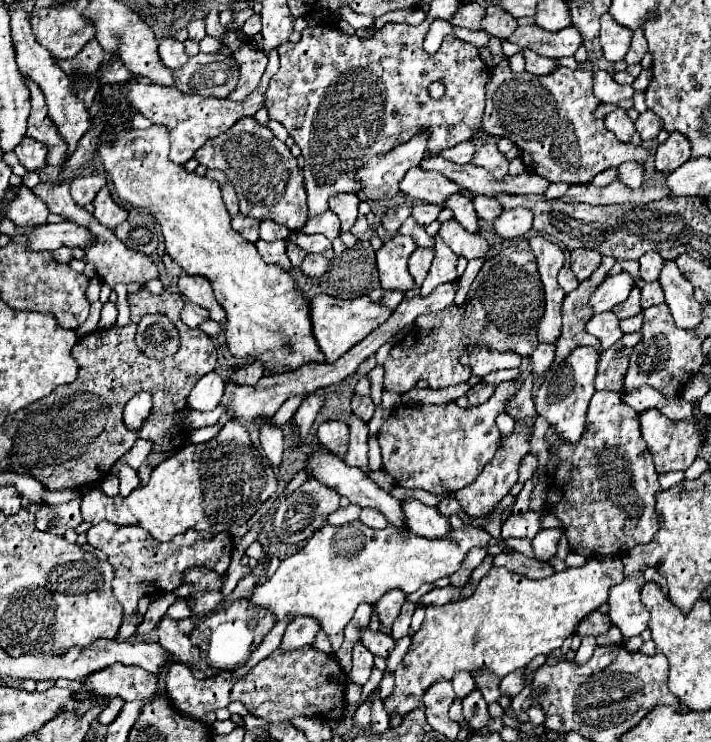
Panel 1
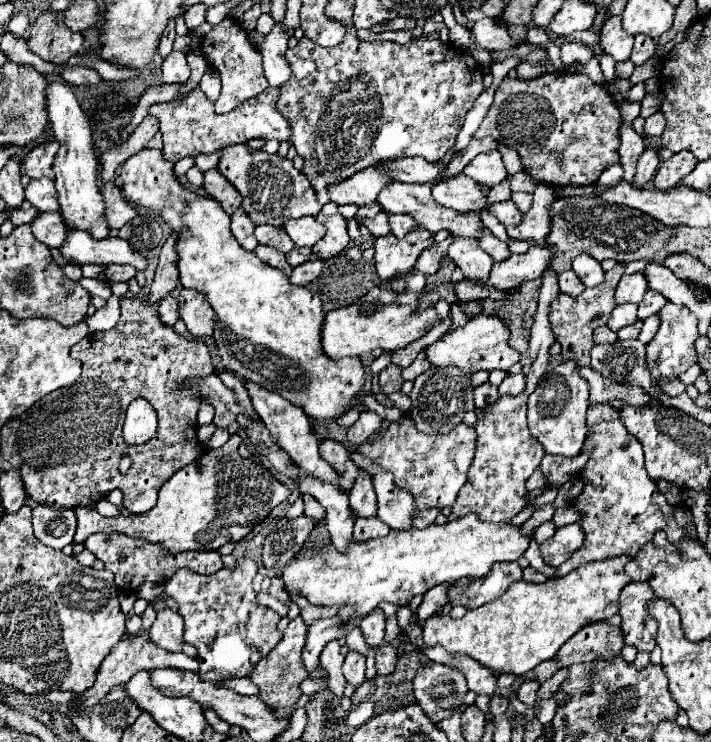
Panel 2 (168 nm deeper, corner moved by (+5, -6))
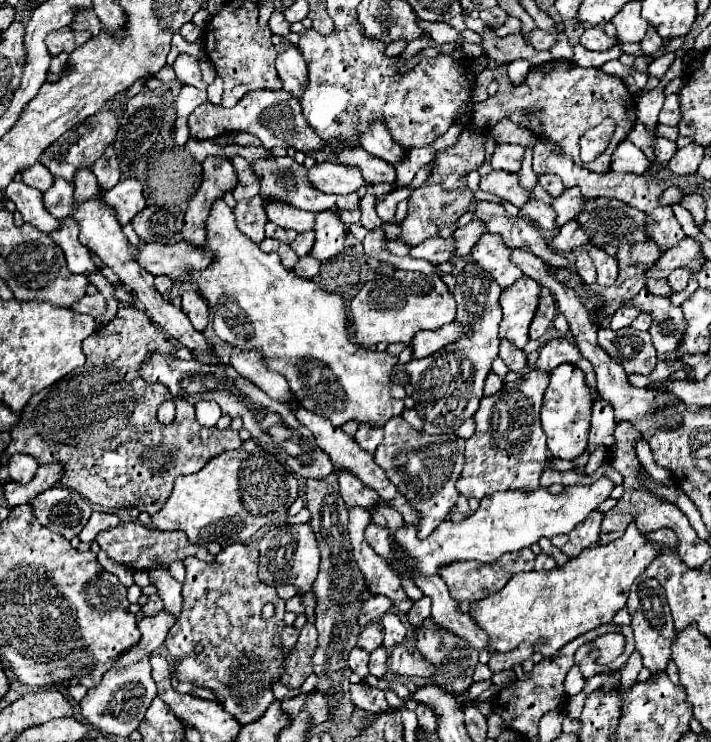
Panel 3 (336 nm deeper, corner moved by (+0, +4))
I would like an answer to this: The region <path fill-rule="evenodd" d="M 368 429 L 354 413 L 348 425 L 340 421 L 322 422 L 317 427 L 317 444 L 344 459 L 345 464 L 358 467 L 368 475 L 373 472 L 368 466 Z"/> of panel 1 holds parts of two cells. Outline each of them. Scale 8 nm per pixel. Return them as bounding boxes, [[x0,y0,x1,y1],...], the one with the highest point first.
[[343,413,373,475],[317,422,349,459]]

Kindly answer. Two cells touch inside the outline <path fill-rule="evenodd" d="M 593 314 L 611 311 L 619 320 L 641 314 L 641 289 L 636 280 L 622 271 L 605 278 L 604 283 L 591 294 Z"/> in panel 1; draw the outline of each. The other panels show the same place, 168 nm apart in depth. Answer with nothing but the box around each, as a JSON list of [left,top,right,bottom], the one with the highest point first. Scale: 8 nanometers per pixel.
[[591,271,639,314],[611,286,642,321]]

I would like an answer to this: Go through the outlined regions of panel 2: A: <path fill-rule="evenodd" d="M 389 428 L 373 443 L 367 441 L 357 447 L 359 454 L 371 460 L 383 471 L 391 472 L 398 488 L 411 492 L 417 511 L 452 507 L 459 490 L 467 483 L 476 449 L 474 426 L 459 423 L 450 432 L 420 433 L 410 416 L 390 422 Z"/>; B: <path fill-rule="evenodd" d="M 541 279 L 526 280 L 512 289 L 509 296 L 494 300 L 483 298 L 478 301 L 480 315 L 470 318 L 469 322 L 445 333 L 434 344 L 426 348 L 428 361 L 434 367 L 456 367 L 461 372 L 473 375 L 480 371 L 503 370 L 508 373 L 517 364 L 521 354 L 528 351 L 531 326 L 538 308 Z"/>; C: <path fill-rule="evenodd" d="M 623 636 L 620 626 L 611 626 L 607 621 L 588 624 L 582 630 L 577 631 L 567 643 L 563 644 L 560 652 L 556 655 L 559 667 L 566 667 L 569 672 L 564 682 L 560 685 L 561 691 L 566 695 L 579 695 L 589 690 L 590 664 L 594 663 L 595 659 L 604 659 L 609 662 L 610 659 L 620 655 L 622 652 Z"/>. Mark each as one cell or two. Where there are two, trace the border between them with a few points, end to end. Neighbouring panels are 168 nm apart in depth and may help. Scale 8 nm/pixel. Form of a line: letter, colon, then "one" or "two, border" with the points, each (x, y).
A: one
B: two, border (480, 314), (497, 316), (507, 327), (509, 333), (507, 342), (520, 354)
C: one

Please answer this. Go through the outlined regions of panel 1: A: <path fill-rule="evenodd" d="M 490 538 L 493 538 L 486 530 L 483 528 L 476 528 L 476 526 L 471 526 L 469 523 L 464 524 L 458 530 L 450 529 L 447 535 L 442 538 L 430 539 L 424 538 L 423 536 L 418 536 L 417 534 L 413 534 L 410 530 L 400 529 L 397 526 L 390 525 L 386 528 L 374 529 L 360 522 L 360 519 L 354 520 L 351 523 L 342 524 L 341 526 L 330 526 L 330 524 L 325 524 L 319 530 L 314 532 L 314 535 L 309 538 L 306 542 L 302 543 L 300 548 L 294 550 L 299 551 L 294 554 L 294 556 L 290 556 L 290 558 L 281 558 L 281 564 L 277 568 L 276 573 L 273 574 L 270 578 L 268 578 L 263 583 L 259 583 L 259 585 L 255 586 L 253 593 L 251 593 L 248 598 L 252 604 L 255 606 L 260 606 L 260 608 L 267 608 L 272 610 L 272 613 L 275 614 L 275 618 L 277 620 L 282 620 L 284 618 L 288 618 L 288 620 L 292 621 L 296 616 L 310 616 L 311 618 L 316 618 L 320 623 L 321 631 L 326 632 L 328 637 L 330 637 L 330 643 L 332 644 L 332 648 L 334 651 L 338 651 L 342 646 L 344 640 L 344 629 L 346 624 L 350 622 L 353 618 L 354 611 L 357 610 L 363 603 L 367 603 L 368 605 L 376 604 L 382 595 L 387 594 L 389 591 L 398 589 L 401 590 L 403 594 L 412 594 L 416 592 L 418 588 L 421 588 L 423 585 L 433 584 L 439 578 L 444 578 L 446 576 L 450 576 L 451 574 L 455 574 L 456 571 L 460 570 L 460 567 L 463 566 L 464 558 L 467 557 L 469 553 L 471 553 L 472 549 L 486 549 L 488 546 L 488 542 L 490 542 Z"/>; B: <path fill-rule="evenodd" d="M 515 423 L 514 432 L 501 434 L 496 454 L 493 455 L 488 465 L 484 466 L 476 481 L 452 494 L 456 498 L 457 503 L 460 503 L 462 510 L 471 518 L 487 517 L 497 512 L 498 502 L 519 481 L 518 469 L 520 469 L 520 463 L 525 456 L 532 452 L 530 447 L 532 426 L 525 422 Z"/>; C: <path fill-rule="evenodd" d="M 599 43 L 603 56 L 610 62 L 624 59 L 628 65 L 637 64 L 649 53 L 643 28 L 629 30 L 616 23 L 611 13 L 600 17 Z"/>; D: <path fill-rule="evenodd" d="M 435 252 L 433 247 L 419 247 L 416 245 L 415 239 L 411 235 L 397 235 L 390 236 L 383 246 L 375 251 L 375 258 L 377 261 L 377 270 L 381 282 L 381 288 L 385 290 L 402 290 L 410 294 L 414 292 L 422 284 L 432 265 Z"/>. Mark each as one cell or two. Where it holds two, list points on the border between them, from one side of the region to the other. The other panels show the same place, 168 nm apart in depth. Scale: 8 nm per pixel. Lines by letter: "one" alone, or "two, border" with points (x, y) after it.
A: one
B: one
C: two, border (633, 31), (629, 45), (624, 58)
D: two, border (419, 247), (407, 259), (408, 271), (416, 288)

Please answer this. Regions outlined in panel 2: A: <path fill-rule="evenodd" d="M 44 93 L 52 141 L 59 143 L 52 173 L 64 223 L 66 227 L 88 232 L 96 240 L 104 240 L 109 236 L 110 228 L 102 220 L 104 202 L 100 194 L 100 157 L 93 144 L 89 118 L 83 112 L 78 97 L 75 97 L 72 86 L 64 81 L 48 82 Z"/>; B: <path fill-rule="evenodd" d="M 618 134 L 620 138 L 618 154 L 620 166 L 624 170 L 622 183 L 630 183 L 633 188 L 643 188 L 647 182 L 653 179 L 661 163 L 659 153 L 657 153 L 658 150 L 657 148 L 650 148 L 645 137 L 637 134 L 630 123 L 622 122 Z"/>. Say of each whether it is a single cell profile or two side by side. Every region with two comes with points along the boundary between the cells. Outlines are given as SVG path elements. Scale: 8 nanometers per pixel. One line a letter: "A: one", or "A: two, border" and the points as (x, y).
A: one
B: two, border (648, 146), (640, 154), (636, 162), (631, 183)

